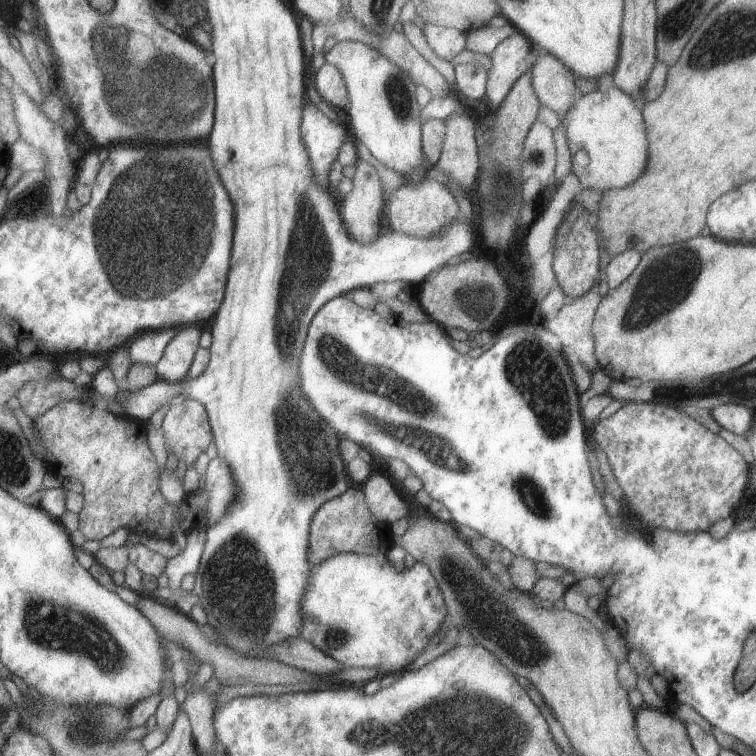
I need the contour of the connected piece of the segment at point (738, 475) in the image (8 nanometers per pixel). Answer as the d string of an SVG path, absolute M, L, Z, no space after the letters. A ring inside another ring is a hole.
M630 402L626 403L623 408L620 408L615 414L612 414L608 419L598 422L596 430L594 430L596 442L600 448L606 453L612 473L616 477L616 481L624 492L623 502L628 504L638 516L640 520L644 520L649 527L657 527L658 529L671 529L672 531L686 531L692 533L695 531L708 531L709 528L718 520L726 518L736 506L744 495L744 490L748 487L748 482L751 482L750 466L742 457L742 454L734 449L722 436L712 433L704 424L697 422L682 410L676 409L664 404L655 403L640 403Z

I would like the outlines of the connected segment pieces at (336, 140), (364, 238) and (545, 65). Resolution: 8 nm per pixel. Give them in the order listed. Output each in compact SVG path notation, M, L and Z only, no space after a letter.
M306 97L302 108L301 138L316 183L322 189L328 189L331 168L338 159L341 146L347 142L344 122L330 120Z
M358 158L352 180L353 190L344 198L339 214L349 236L359 244L368 245L376 241L383 232L380 220L381 213L385 212L386 196L383 194L382 182L376 168L364 160Z
M532 42L532 85L541 105L562 115L583 93L576 87L576 74L556 56Z

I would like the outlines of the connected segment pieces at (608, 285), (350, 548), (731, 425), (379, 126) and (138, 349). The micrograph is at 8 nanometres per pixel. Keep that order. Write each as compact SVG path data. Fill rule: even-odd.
M631 248L612 258L605 269L605 280L598 288L602 298L608 295L609 290L618 288L627 280L634 270L640 265L642 254Z
M362 487L351 488L337 498L328 500L312 516L308 561L311 566L339 553L358 555L386 555L394 545L391 524L379 522L370 512Z
M740 404L721 405L710 412L713 420L720 424L722 429L736 435L746 437L749 429L752 429L754 425L754 411L750 411Z
M343 41L340 43L336 43L332 50L325 54L325 60L327 63L336 66L336 68L340 70L340 73L344 78L350 100L350 107L347 111L347 122L352 125L352 132L354 132L354 136L356 136L357 142L364 144L364 146L370 151L370 153L372 153L372 156L374 156L374 158L376 158L381 164L384 164L387 168L390 168L391 170L394 170L399 174L408 174L408 180L405 183L419 183L420 181L425 179L426 176L431 175L433 173L433 169L431 166L429 166L430 170L427 170L423 178L422 176L418 176L417 173L414 173L416 172L416 170L418 170L418 168L422 168L422 166L424 166L425 157L423 154L423 143L421 140L422 124L420 110L422 107L416 101L415 90L417 85L415 84L413 78L410 77L410 74L408 72L405 72L401 67L398 67L395 63L392 63L385 55L382 55L378 49L374 49L369 45L357 41Z
M168 328L160 331L146 331L134 337L130 344L132 363L156 365L162 359L168 344L184 328Z

